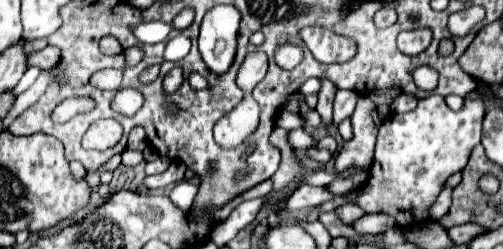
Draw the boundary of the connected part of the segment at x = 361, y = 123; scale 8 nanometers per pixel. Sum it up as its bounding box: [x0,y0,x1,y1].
[336,96,378,172]

